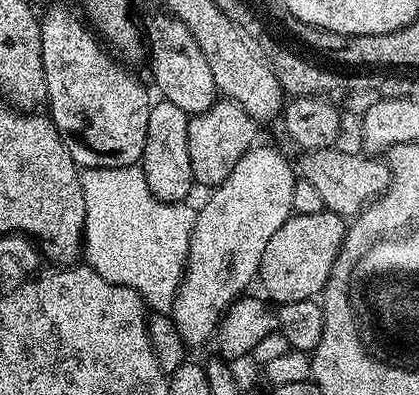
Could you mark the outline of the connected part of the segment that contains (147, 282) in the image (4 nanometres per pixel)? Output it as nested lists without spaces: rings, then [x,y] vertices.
[[[135,166],[133,168],[87,168],[81,173],[80,179],[82,181],[82,189],[84,190],[84,202],[86,203],[86,234],[84,237],[84,260],[85,263],[89,264],[92,270],[96,270],[96,274],[100,274],[100,278],[104,278],[108,282],[113,284],[119,284],[120,286],[128,286],[129,288],[135,288],[136,291],[141,294],[142,299],[145,300],[147,309],[150,312],[164,312],[167,314],[173,313],[174,311],[174,299],[178,293],[178,287],[180,282],[184,279],[186,274],[186,259],[190,253],[190,243],[192,242],[192,230],[196,226],[196,218],[198,217],[197,211],[192,207],[189,208],[189,203],[183,202],[180,204],[165,204],[163,200],[157,200],[157,198],[152,194],[152,190],[148,188],[148,178],[144,178],[141,167]]]

